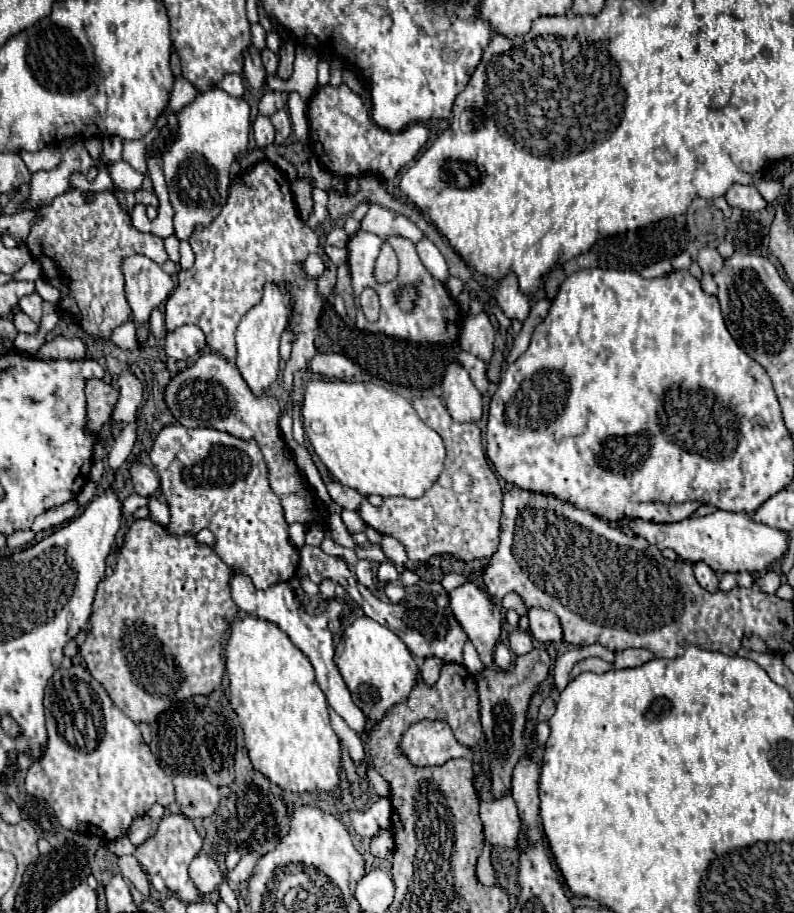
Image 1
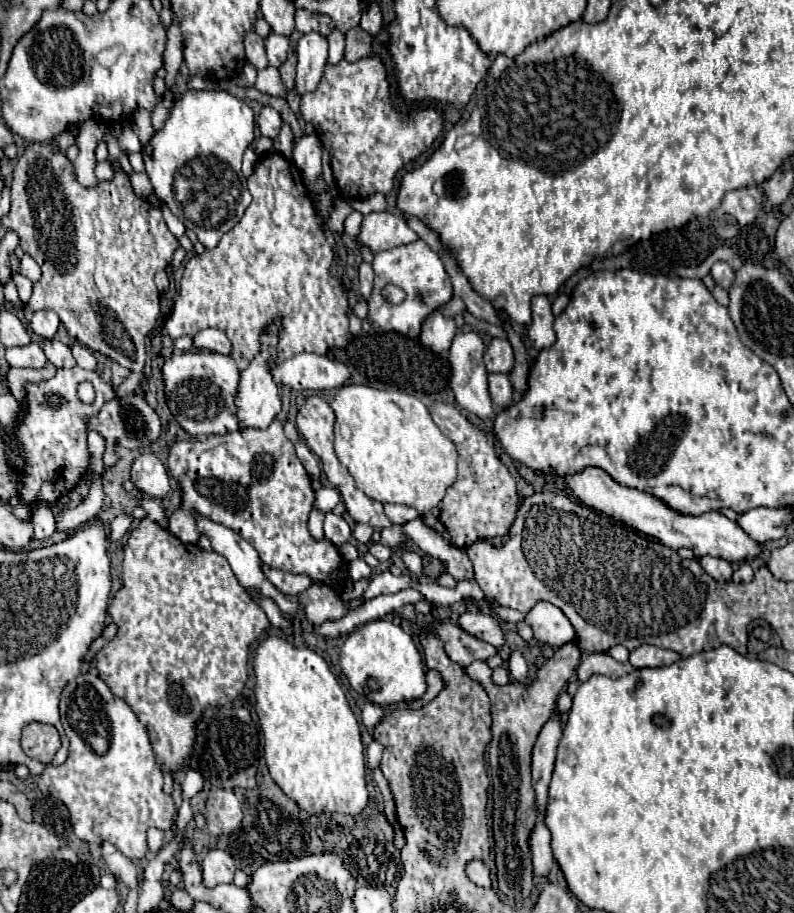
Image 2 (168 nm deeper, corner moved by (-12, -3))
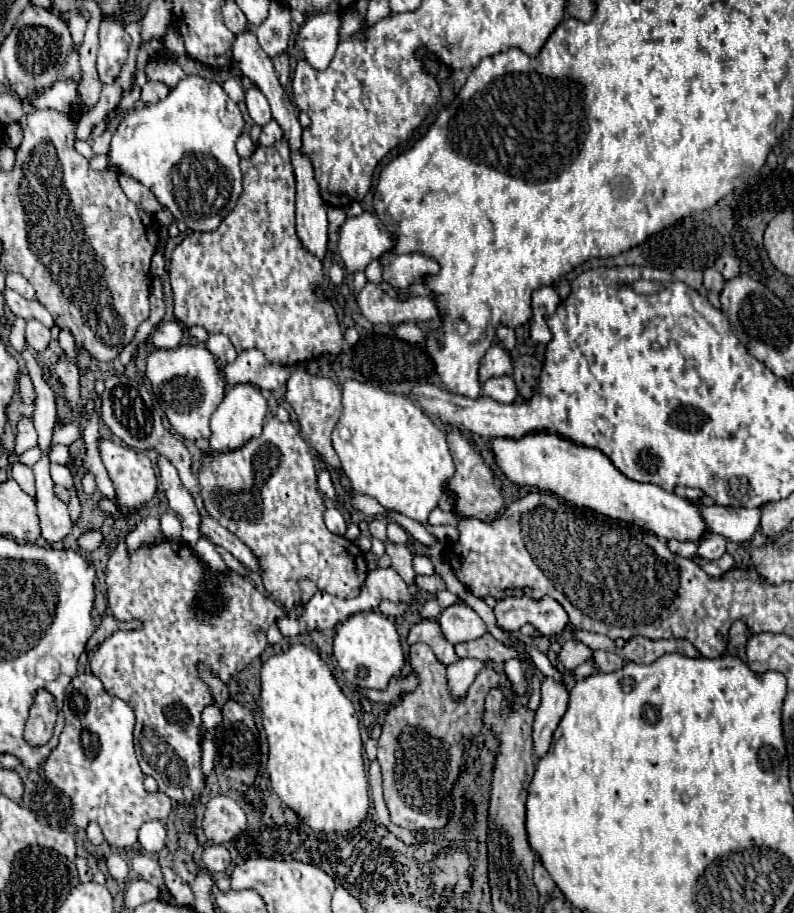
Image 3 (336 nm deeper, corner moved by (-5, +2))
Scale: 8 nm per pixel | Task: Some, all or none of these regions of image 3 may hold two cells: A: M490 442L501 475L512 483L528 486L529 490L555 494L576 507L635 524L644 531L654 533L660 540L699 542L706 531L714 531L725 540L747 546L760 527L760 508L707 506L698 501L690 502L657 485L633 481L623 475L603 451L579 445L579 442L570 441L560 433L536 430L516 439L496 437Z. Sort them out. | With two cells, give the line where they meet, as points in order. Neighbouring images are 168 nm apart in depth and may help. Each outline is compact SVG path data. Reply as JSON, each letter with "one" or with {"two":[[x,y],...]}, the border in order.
{"A":{"two":[[694,502],[704,526],[708,530]]}}

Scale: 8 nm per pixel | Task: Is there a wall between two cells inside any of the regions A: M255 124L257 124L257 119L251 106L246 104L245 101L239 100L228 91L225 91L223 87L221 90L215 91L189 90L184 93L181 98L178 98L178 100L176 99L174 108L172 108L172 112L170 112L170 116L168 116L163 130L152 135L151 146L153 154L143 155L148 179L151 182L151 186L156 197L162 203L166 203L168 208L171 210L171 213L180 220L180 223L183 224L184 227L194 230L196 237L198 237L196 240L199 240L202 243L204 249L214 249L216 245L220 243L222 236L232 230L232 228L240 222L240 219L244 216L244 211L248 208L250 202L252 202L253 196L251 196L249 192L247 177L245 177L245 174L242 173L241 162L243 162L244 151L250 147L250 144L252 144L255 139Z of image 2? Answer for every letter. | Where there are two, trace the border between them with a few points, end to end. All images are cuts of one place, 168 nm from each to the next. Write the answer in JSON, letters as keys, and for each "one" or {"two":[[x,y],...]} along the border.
{"A":"one"}

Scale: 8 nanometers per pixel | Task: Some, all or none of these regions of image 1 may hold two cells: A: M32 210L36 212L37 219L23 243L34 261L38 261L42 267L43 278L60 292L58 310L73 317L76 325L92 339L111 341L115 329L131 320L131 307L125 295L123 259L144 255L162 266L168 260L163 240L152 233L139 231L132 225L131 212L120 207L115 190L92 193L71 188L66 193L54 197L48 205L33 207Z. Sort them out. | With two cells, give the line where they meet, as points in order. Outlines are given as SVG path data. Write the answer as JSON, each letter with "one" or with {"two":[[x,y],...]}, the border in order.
{"A":"one"}

